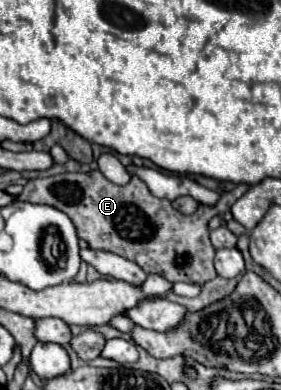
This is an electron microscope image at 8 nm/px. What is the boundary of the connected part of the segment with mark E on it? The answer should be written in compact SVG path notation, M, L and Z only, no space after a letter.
M88 171L88 173L60 173L60 175L52 175L52 177L30 179L24 185L24 191L18 195L18 199L20 201L30 201L30 203L46 203L46 205L52 205L52 207L64 211L72 219L80 239L84 239L88 243L102 243L102 249L114 251L114 253L134 261L146 273L162 275L172 283L186 281L186 283L204 285L206 281L216 277L216 269L214 269L216 249L214 249L214 245L210 243L210 237L208 237L208 221L214 215L226 213L246 191L248 191L248 185L236 185L232 191L224 193L214 207L200 205L194 215L182 215L180 211L176 211L170 205L168 199L154 197L148 191L146 183L142 183L142 179L138 179L138 177L132 177L132 181L128 185L118 187L112 181L108 181L100 171Z

